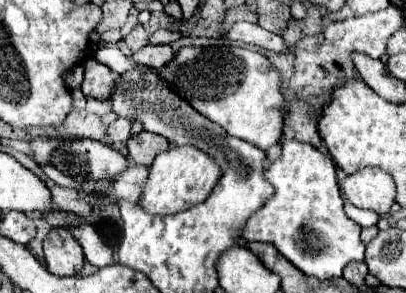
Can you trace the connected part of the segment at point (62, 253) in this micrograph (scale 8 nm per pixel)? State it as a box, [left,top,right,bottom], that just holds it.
[43,228,83,276]

